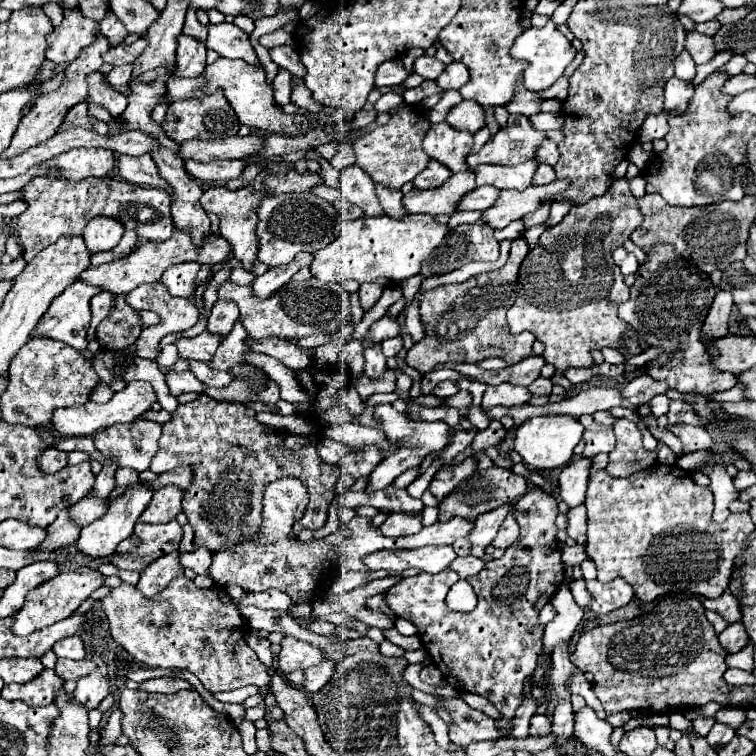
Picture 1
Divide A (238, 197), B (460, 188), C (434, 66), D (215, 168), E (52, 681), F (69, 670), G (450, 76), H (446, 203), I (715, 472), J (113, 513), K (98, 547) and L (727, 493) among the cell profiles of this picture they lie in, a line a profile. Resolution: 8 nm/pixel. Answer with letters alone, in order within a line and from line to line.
A
B H
C
D
E
F
G
I L
J K

